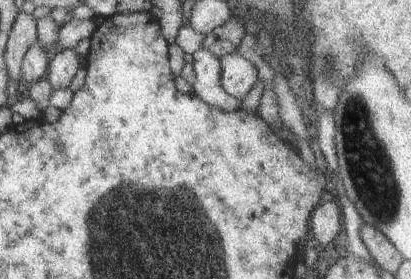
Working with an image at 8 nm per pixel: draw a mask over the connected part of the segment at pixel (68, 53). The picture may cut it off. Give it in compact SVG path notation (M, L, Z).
M72 49L59 51L50 58L46 79L53 88L52 92L69 88L79 64L79 54Z

